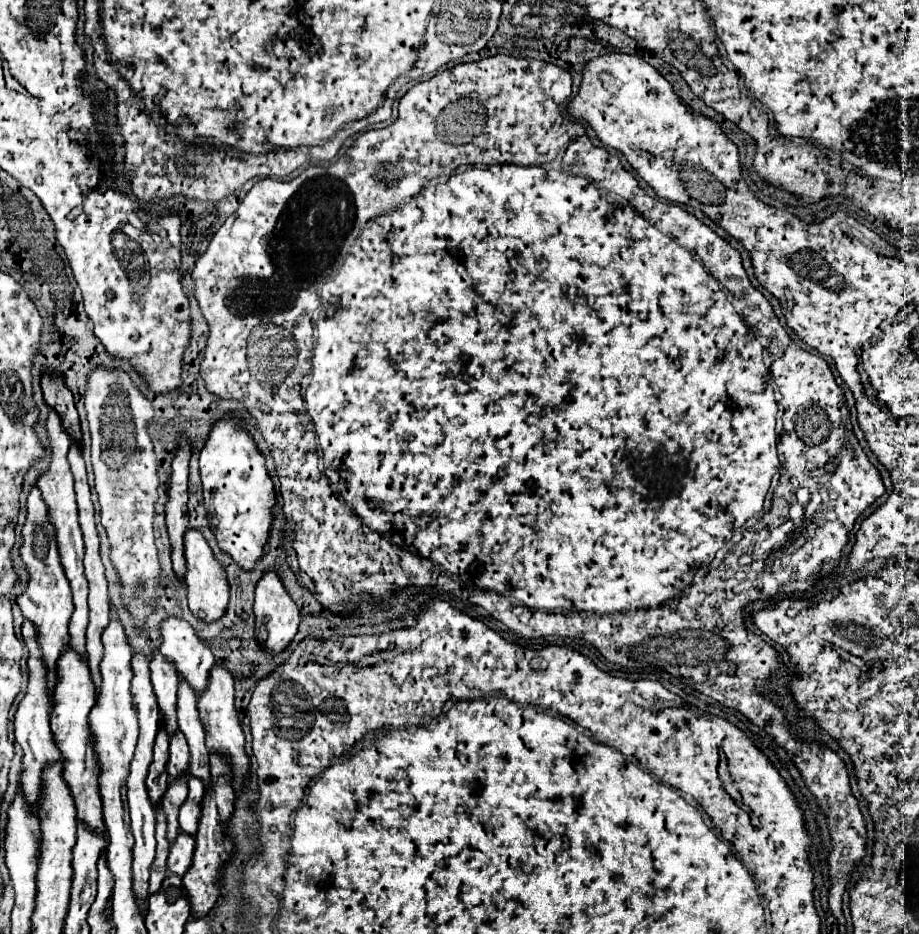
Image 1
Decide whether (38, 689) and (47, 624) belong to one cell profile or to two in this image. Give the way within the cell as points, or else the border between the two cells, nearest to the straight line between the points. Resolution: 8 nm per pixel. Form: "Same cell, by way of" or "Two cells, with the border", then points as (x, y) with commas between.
Two cells, with the border (25, 618), (37, 626), (43, 659), (45, 660), (45, 665), (49, 668), (48, 682), (49, 693), (51, 694)

